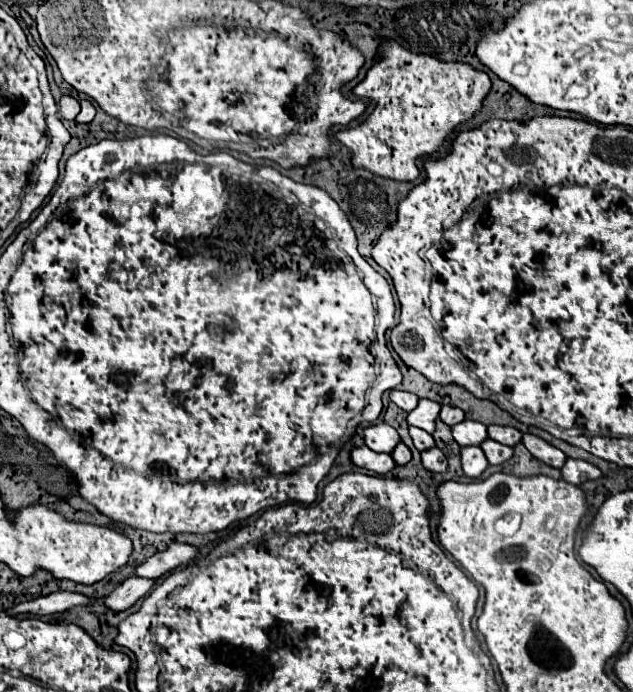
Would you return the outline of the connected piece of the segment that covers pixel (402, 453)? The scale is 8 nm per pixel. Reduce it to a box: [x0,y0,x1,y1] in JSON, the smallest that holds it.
[392,442,412,466]

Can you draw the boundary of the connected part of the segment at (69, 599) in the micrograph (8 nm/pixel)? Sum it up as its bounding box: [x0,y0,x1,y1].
[6,592,94,616]

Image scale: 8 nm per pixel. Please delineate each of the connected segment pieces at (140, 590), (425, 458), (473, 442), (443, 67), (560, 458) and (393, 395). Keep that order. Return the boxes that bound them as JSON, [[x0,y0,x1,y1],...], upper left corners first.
[[104,576,154,612],[422,448,446,472],[452,420,486,446],[336,42,490,180],[522,434,566,468],[390,390,418,412]]

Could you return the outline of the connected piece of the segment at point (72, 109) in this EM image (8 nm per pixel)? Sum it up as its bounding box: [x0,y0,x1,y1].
[58,96,80,120]

